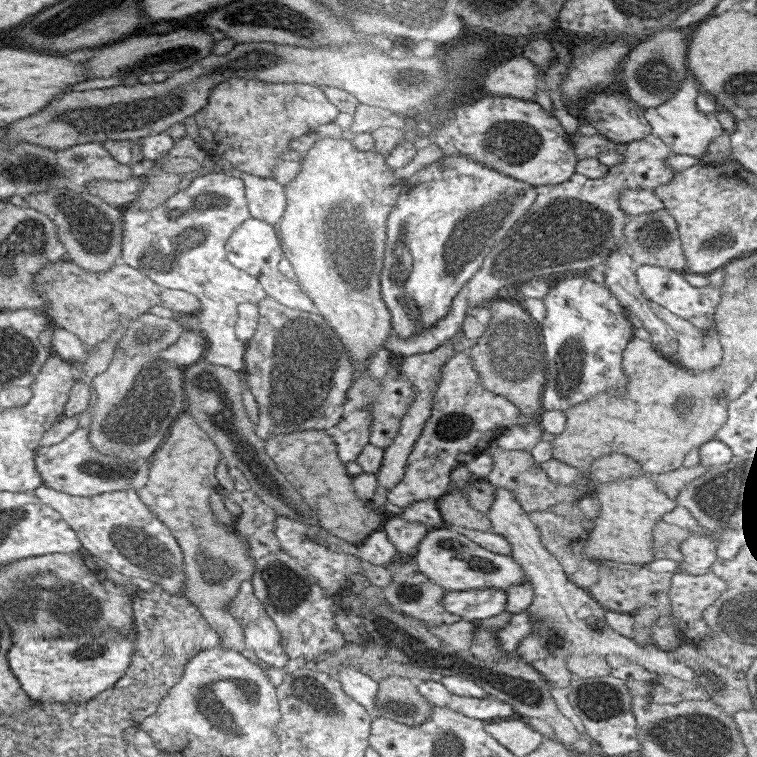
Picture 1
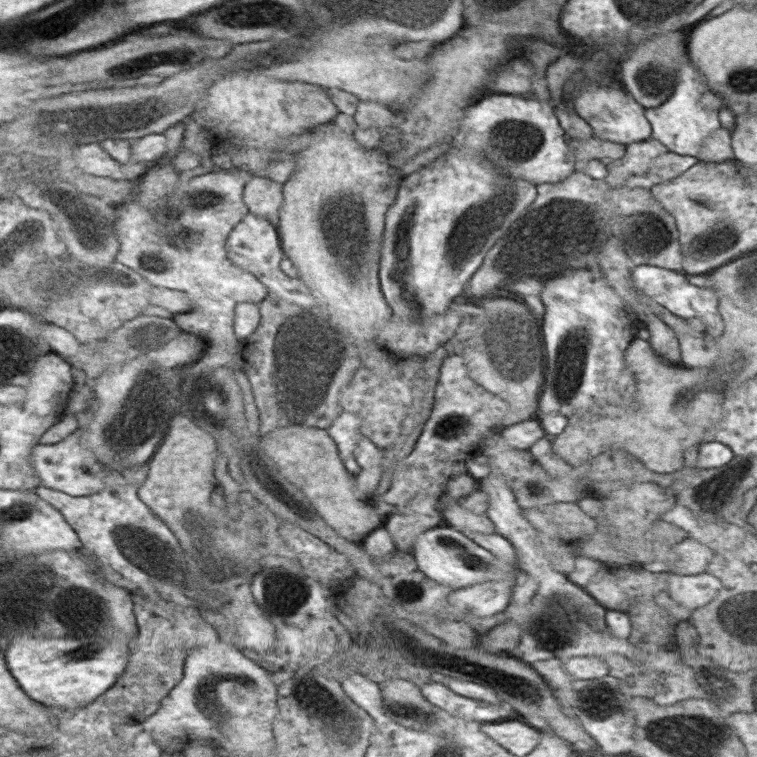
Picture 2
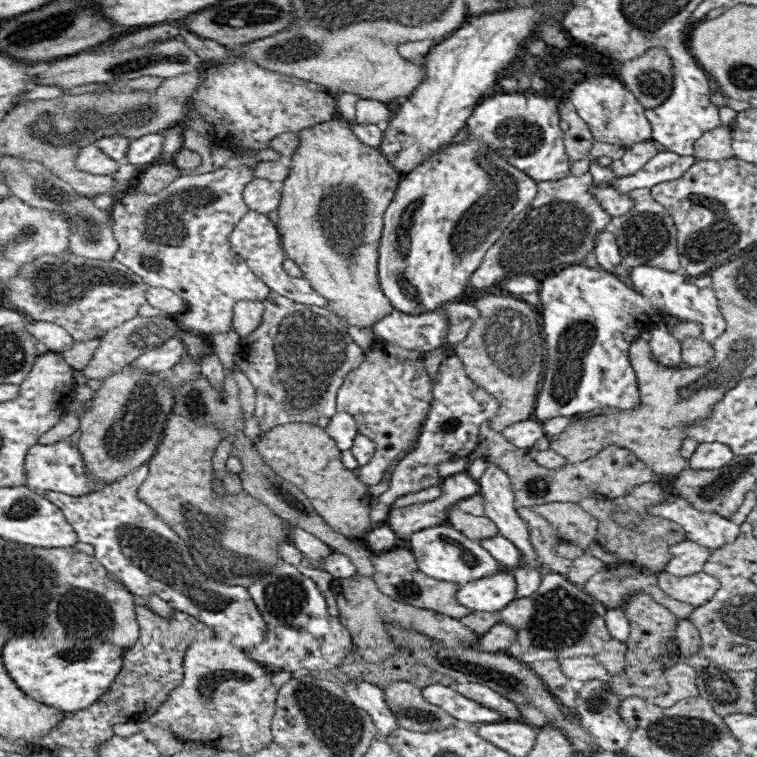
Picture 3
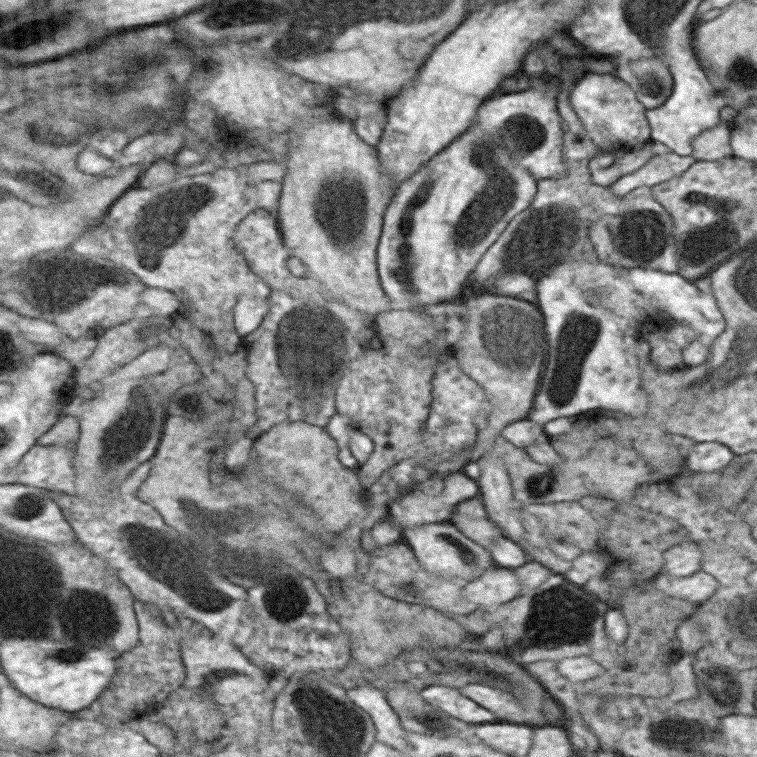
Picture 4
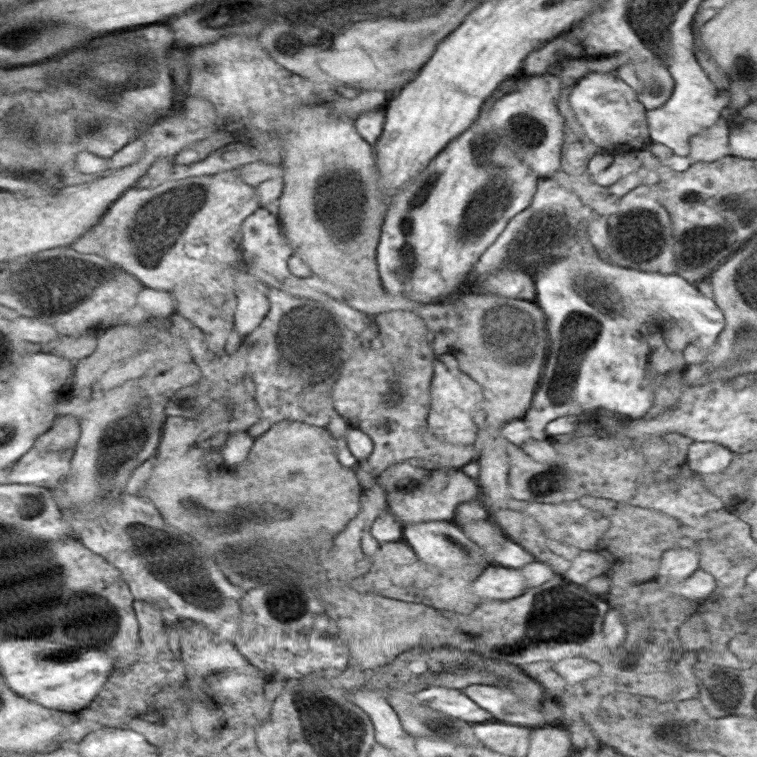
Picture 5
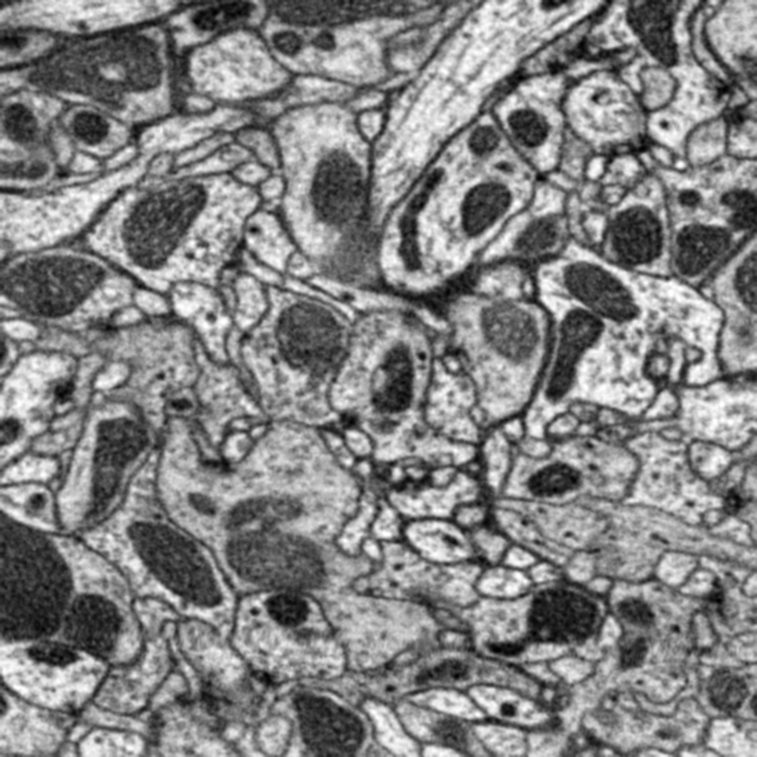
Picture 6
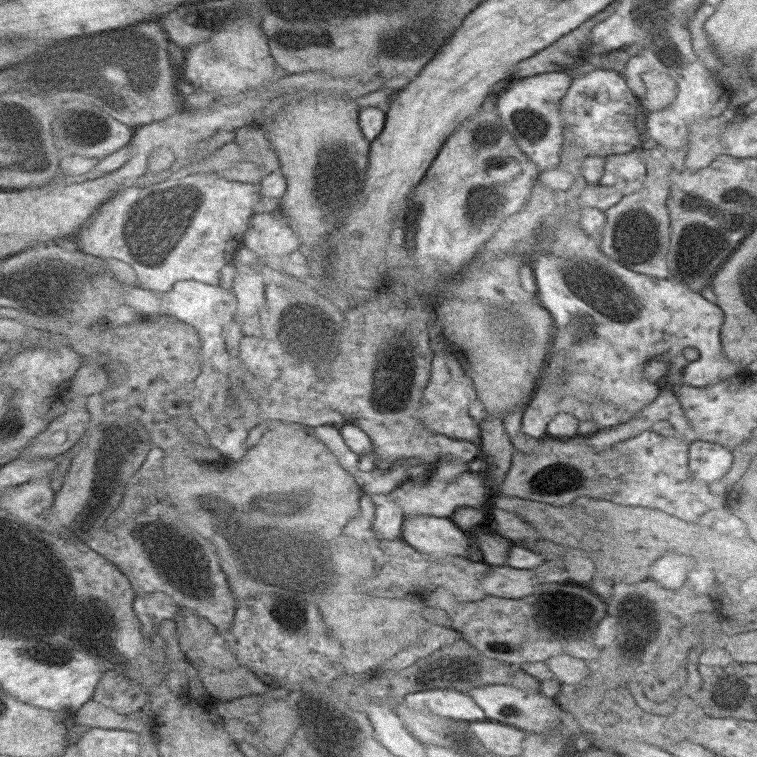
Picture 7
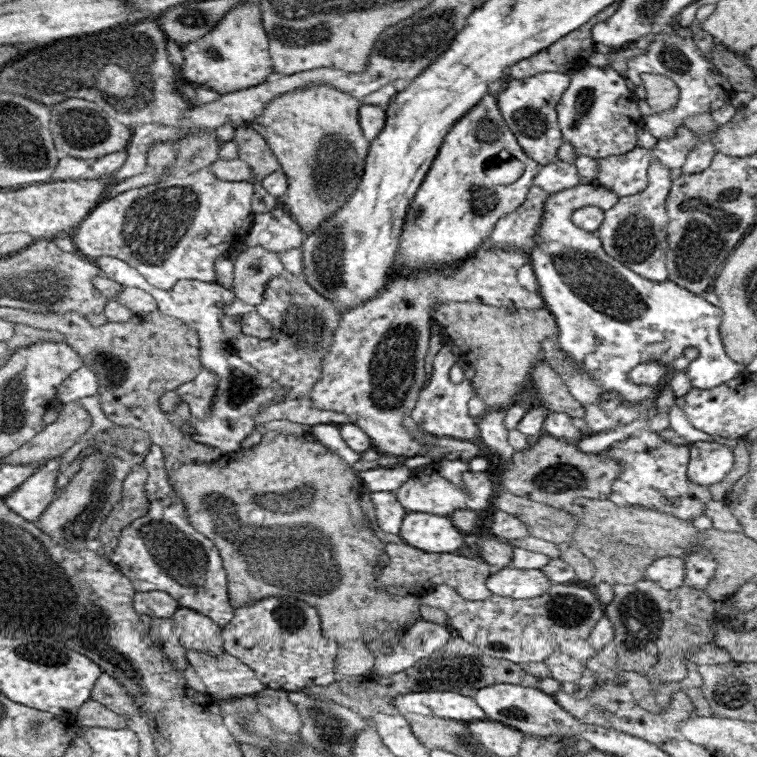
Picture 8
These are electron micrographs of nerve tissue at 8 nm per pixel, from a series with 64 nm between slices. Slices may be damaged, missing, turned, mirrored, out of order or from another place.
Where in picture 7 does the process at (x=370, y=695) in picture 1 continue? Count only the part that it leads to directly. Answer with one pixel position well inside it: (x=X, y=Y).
(x=389, y=729)

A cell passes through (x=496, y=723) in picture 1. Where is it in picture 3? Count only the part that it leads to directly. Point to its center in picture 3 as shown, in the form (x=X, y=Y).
(x=518, y=739)

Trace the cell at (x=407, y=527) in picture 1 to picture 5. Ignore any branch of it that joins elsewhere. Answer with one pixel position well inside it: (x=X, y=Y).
(x=411, y=506)

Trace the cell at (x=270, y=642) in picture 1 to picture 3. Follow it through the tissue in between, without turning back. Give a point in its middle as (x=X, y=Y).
(x=130, y=539)

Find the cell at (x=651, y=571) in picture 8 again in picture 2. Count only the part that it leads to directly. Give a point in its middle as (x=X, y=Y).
(x=694, y=557)

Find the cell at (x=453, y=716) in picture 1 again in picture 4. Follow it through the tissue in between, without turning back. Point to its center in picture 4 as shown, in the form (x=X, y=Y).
(x=442, y=756)

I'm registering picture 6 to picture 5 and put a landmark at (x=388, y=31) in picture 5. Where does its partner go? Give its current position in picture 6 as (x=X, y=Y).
(x=388, y=31)

